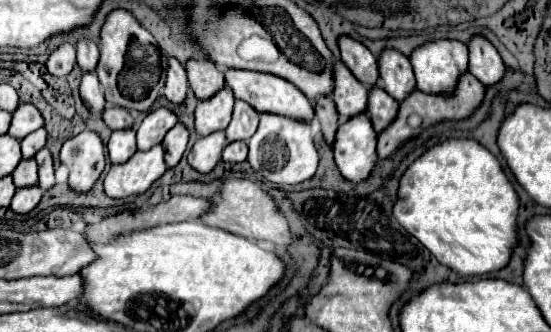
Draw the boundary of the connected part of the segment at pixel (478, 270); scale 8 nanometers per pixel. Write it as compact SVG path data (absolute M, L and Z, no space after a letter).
M446 139L424 151L400 177L392 213L396 221L432 255L436 255L442 265L458 271L462 277L480 277L502 269L510 259L512 247L516 245L518 195L504 175L498 159L474 139Z

